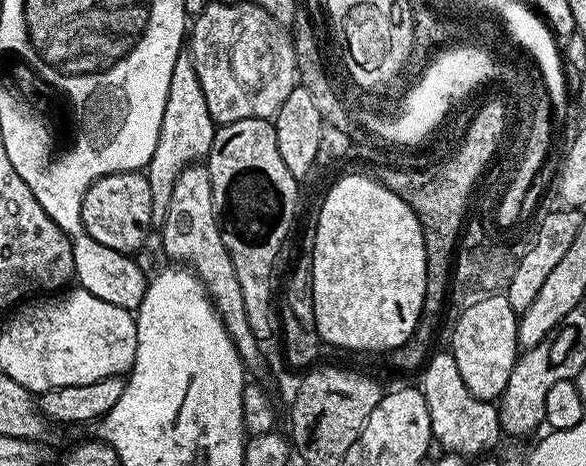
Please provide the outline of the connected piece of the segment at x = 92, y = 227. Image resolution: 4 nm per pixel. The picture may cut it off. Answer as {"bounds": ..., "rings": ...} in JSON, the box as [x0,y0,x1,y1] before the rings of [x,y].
{"bounds":[82,172,155,253],"rings":[[[145,172],[113,173],[96,179],[89,187],[82,200],[82,222],[86,233],[103,249],[114,253],[134,253],[146,241],[150,233],[150,224],[155,224],[152,215],[152,187],[148,187]]]}

